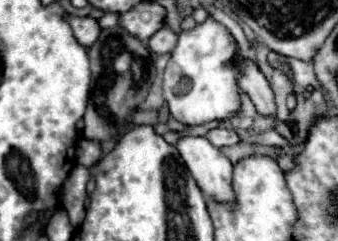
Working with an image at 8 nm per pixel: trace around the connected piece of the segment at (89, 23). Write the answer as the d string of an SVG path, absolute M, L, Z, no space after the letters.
M69 16L69 18L71 18L71 28L73 28L73 32L75 32L75 38L77 38L83 46L89 48L89 46L97 40L97 36L99 36L99 32L101 32L99 22L97 22L95 18L91 18L91 16L85 16L85 18Z

